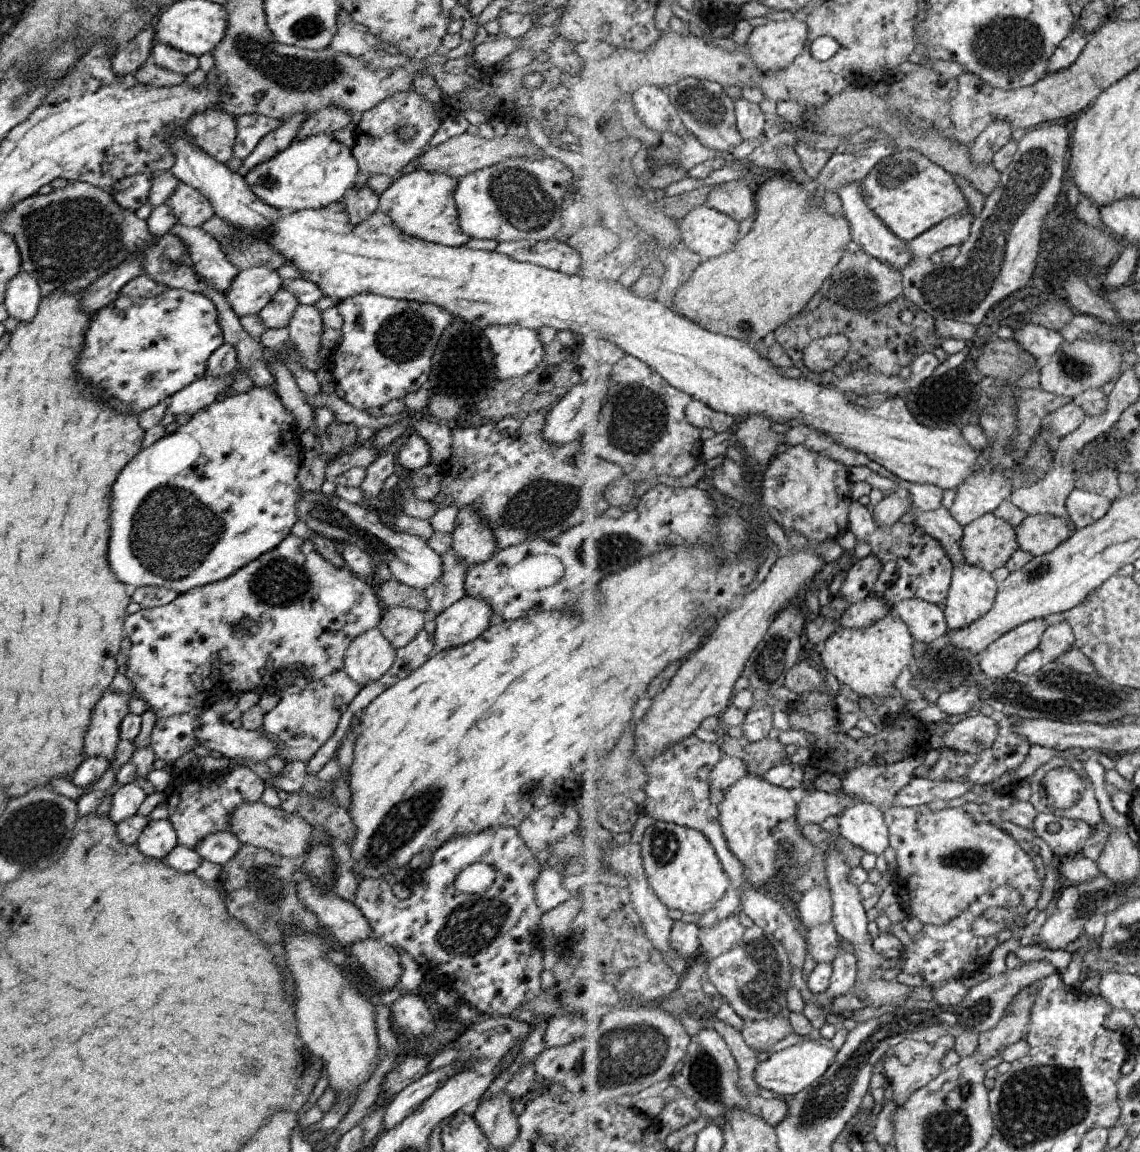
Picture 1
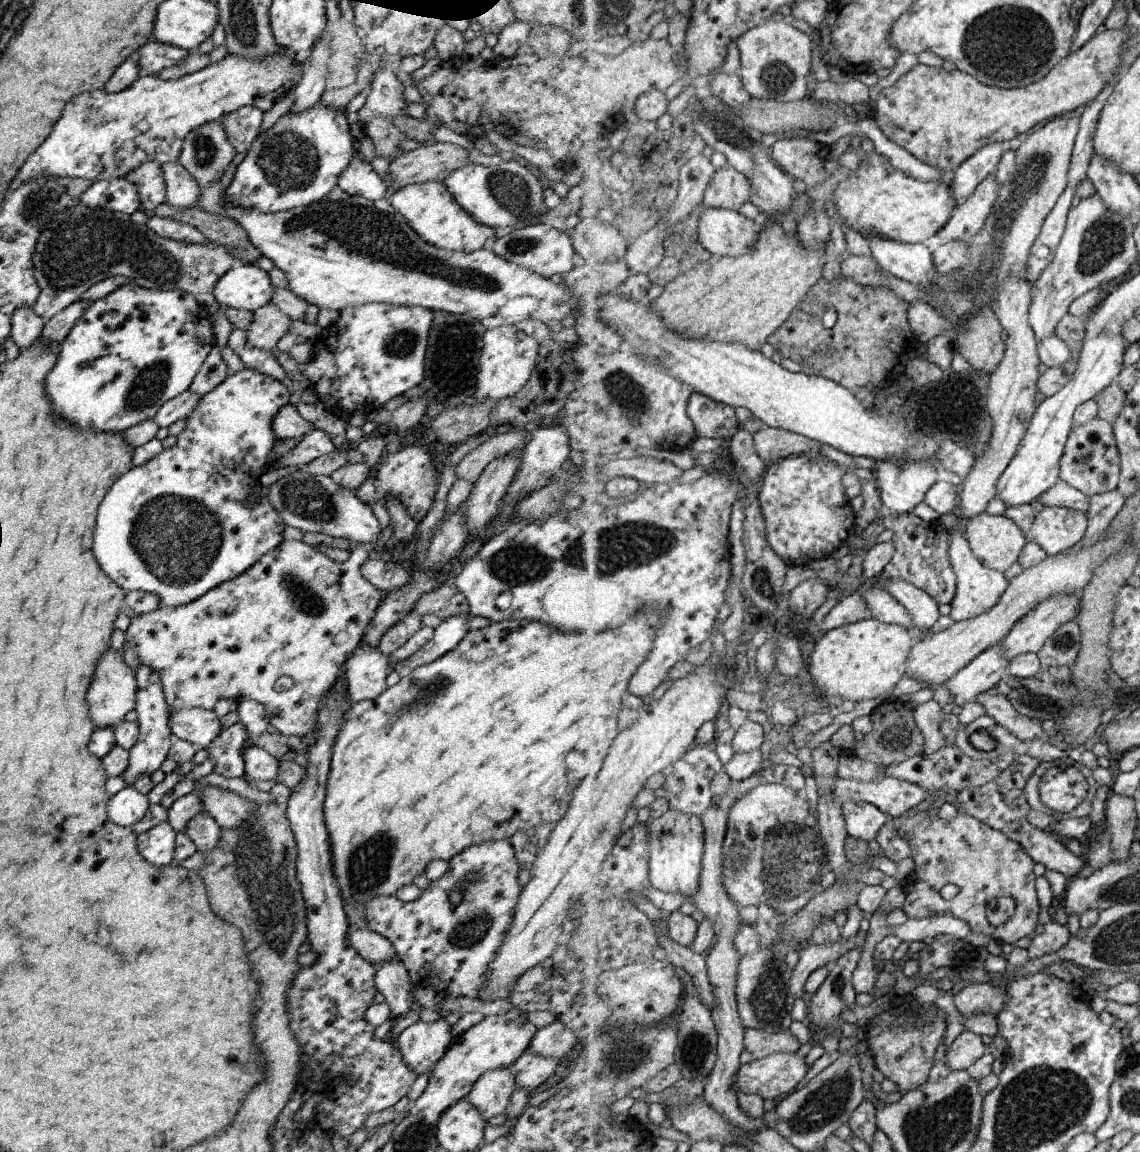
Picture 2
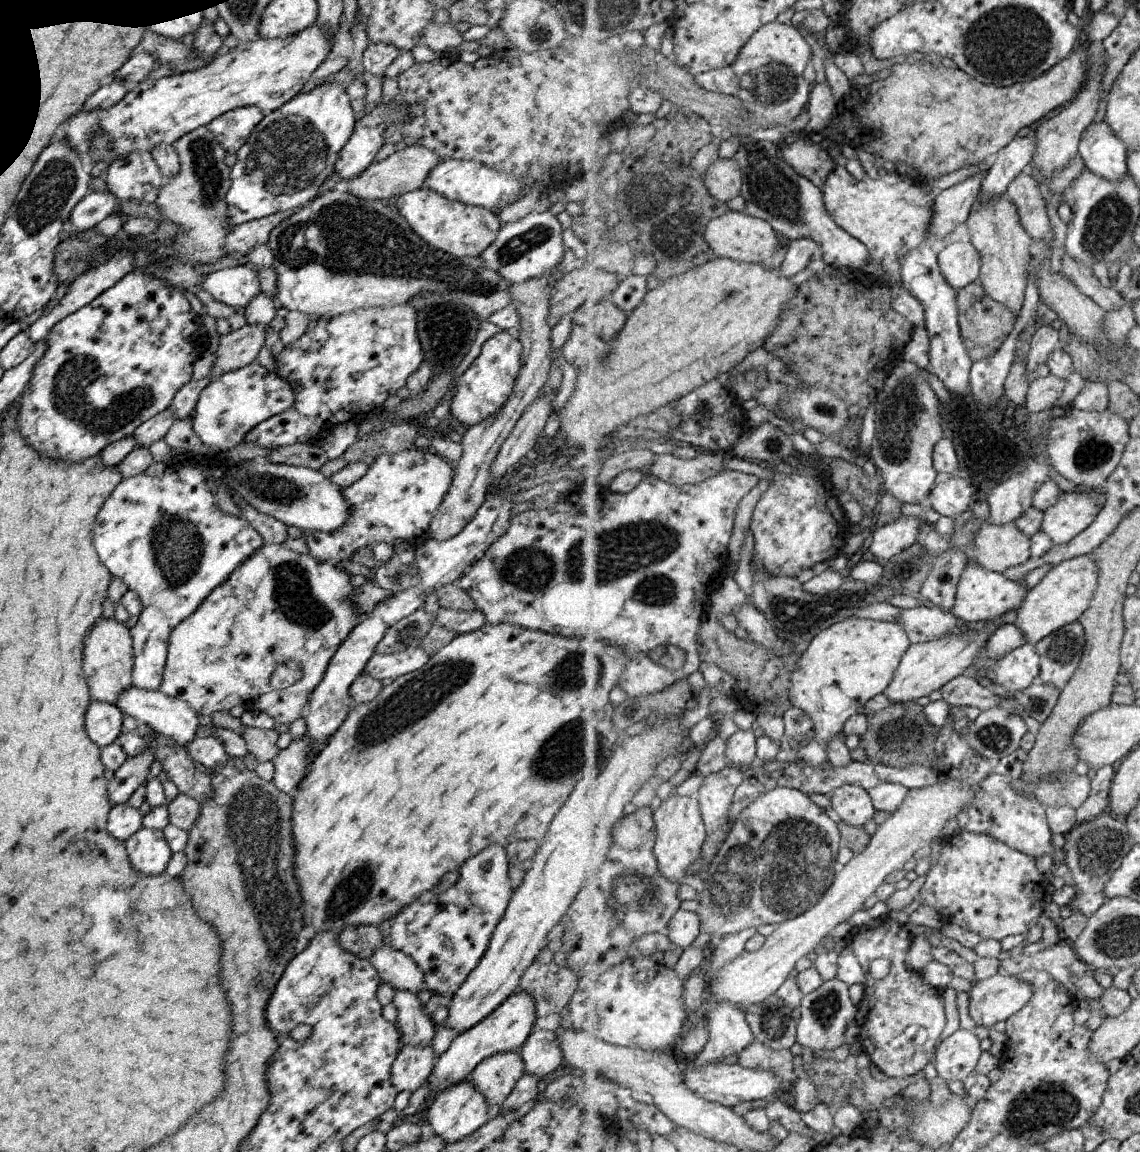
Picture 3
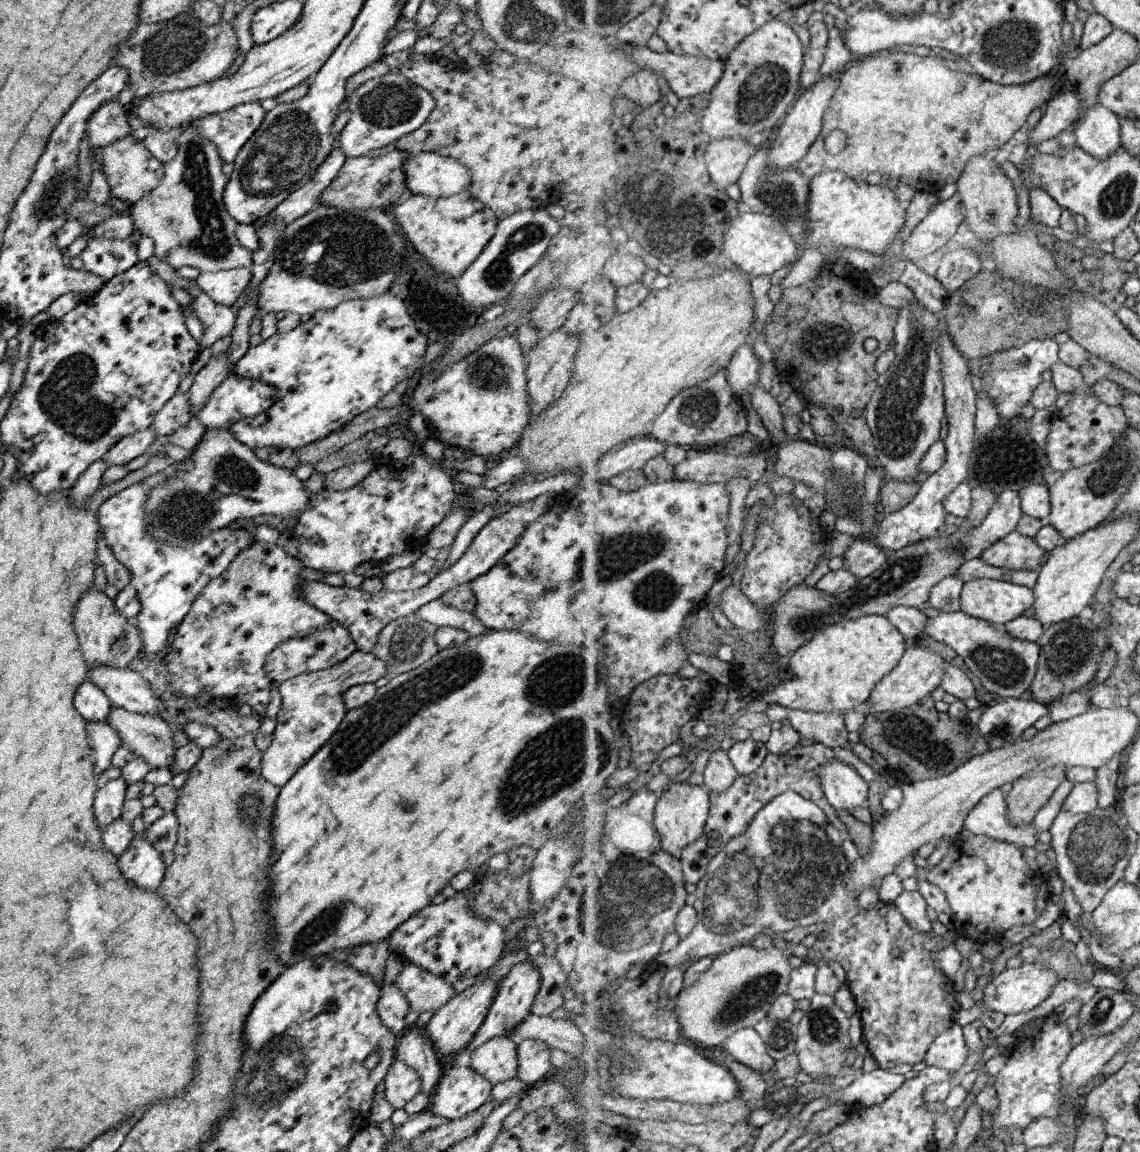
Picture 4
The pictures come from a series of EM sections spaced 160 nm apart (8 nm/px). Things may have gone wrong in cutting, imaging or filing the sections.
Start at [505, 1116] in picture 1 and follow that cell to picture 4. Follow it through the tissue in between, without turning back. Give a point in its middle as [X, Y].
[496, 1061]

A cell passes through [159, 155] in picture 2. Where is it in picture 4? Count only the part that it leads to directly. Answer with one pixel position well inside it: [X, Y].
[269, 69]

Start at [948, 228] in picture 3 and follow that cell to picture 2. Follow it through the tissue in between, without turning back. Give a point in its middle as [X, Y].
[972, 174]

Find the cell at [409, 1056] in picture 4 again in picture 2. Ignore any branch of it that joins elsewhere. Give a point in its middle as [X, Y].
[391, 980]

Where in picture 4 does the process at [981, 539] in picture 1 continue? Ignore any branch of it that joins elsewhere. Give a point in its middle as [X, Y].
[1018, 552]

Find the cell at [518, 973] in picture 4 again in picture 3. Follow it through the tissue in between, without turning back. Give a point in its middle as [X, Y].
[513, 1021]

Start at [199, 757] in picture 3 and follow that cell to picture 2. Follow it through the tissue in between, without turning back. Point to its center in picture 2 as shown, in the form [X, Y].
[225, 750]

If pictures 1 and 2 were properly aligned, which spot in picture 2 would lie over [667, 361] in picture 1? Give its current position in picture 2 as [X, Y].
[667, 361]

